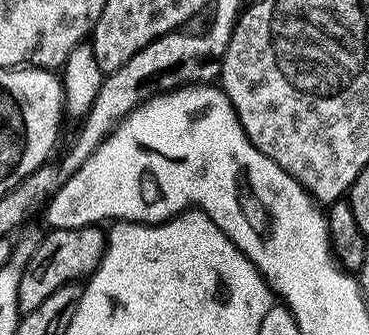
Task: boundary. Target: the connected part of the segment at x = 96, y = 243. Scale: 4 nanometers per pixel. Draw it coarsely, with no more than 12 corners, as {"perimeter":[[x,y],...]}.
{"perimeter":[[102,226],[51,231],[21,277],[19,309],[95,274]]}

